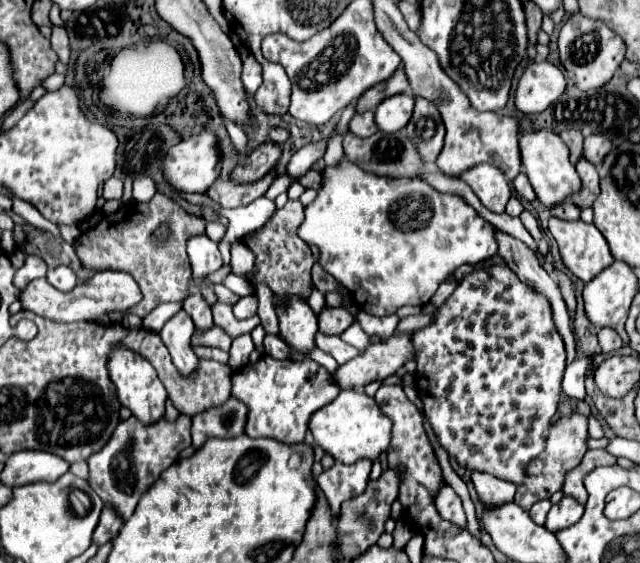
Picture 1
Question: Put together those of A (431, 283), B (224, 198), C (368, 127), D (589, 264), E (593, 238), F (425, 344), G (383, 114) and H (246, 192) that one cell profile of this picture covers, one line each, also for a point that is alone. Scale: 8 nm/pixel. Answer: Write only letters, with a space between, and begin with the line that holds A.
A
B H
C
D E
F
G

